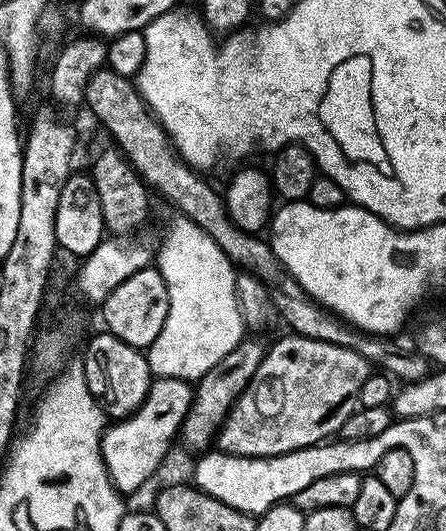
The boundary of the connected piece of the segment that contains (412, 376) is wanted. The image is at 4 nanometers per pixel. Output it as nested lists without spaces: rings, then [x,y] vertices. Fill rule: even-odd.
[[[107,66],[99,68],[86,82],[84,104],[86,108],[89,108],[89,110],[100,119],[101,126],[116,139],[116,141],[114,141],[115,147],[124,153],[124,159],[135,168],[141,180],[148,185],[153,193],[161,192],[161,194],[176,207],[175,211],[179,213],[179,215],[190,218],[190,222],[194,222],[202,230],[206,230],[206,234],[210,234],[210,238],[214,238],[214,242],[218,242],[222,254],[226,254],[226,258],[231,260],[237,269],[252,272],[267,286],[270,290],[270,299],[273,300],[274,306],[276,307],[277,317],[279,317],[281,321],[285,320],[285,322],[292,327],[289,329],[291,329],[295,335],[314,338],[322,342],[330,342],[334,346],[342,346],[346,350],[354,350],[358,354],[362,354],[362,358],[366,358],[368,363],[379,369],[381,373],[387,374],[397,381],[400,379],[400,382],[422,380],[429,375],[430,361],[428,361],[425,356],[420,355],[419,352],[415,350],[403,352],[403,350],[395,344],[395,339],[386,336],[369,336],[367,332],[362,332],[360,329],[344,323],[340,317],[333,316],[327,308],[322,307],[316,300],[310,299],[306,294],[306,290],[302,290],[300,283],[292,277],[290,270],[286,270],[286,266],[280,262],[271,243],[269,243],[267,239],[260,240],[264,238],[261,238],[259,235],[242,231],[228,216],[223,195],[221,195],[219,191],[215,192],[215,190],[200,177],[203,175],[201,175],[197,169],[192,168],[185,160],[181,160],[180,153],[177,152],[176,147],[172,145],[168,131],[165,130],[165,128],[160,125],[160,121],[153,116],[152,111],[148,108],[147,102],[140,97],[140,91],[136,89],[135,83],[133,83],[129,77],[123,76],[122,74],[114,74],[114,70],[110,70]]]

